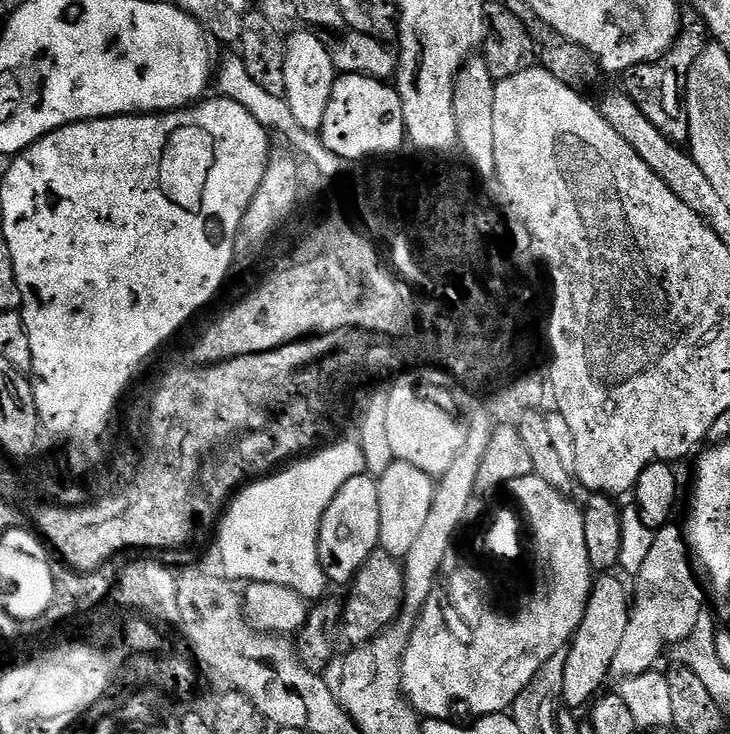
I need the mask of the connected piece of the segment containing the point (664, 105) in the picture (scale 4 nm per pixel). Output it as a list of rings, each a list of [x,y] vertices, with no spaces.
[[[695,18],[688,25],[679,29],[678,35],[672,41],[672,47],[660,57],[659,60],[650,60],[646,64],[639,64],[622,73],[623,91],[628,97],[654,122],[656,129],[664,135],[667,140],[681,146],[688,142],[688,114],[684,110],[684,87],[690,66],[698,54],[702,54],[704,45],[709,43],[710,36],[706,31],[703,19]]]

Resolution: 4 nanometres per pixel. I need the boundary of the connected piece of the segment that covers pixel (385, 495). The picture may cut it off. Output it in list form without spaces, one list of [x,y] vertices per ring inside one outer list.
[[[402,460],[390,464],[376,480],[380,515],[380,548],[386,554],[403,558],[410,554],[410,546],[414,546],[423,524],[426,523],[426,518],[430,515],[436,484],[433,477],[418,470],[417,466],[408,465]]]

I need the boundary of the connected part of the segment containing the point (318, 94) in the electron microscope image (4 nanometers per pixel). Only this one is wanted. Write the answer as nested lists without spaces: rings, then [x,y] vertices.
[[[312,30],[296,32],[289,38],[284,50],[284,99],[288,101],[298,126],[306,134],[319,133],[324,127],[324,115],[332,97],[332,87],[337,78],[337,70],[332,61],[329,45],[319,40]]]

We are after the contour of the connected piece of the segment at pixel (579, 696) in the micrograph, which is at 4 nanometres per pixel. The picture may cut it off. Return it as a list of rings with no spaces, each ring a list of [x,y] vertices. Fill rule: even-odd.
[[[616,574],[597,575],[582,622],[577,626],[576,635],[572,637],[566,648],[562,700],[567,707],[580,710],[584,703],[587,705],[601,691],[599,688],[603,686],[604,679],[609,679],[614,654],[618,654],[618,646],[622,643],[623,636],[626,635],[629,611],[629,589],[628,592],[624,589],[623,582],[616,577]]]

